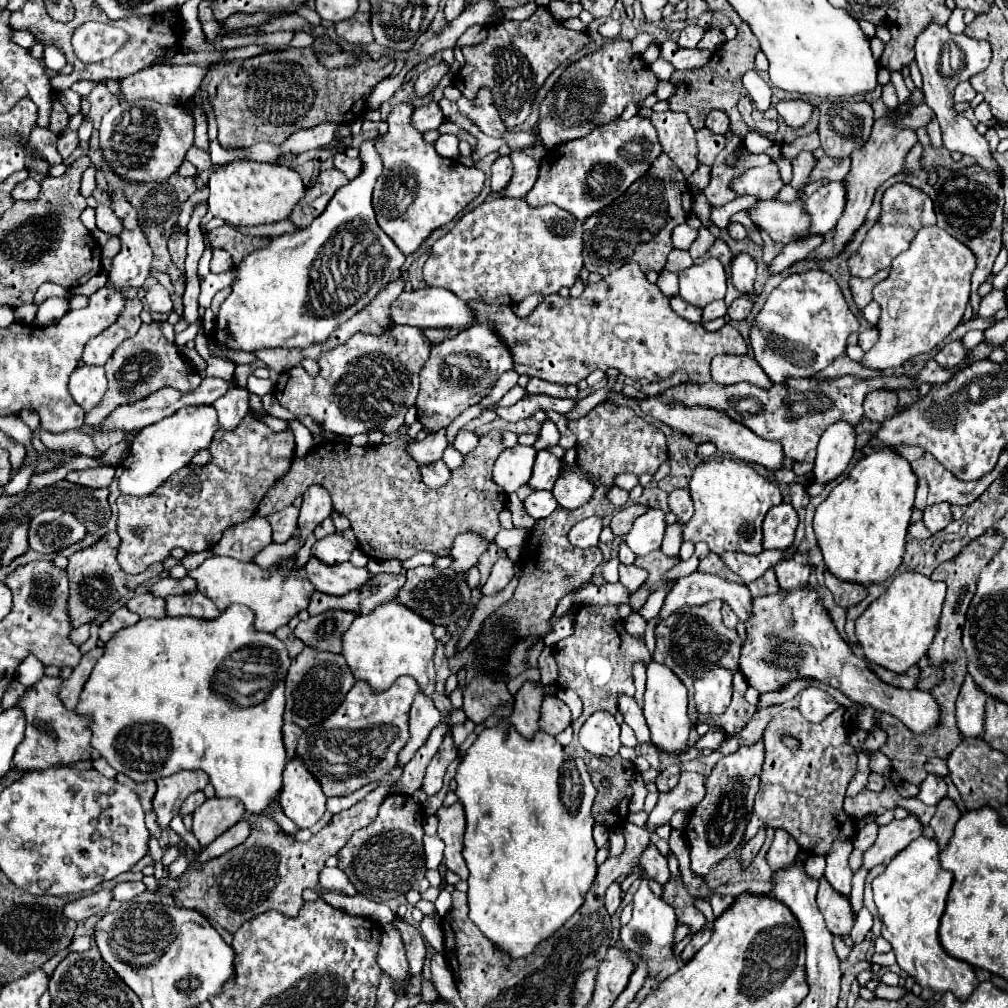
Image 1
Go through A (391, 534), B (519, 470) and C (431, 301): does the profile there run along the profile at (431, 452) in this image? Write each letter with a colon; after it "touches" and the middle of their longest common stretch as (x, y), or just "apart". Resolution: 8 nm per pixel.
A: touches (412, 456)
B: apart
C: apart

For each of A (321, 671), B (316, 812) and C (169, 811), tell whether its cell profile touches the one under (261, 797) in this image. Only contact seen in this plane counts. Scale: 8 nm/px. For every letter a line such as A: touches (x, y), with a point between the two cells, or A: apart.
A: touches (284, 690)
B: touches (282, 777)
C: touches (186, 769)

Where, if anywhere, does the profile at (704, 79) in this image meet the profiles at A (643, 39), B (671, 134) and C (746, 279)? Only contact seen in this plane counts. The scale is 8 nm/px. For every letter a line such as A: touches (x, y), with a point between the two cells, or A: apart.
A: apart
B: touches (685, 114)
C: apart

